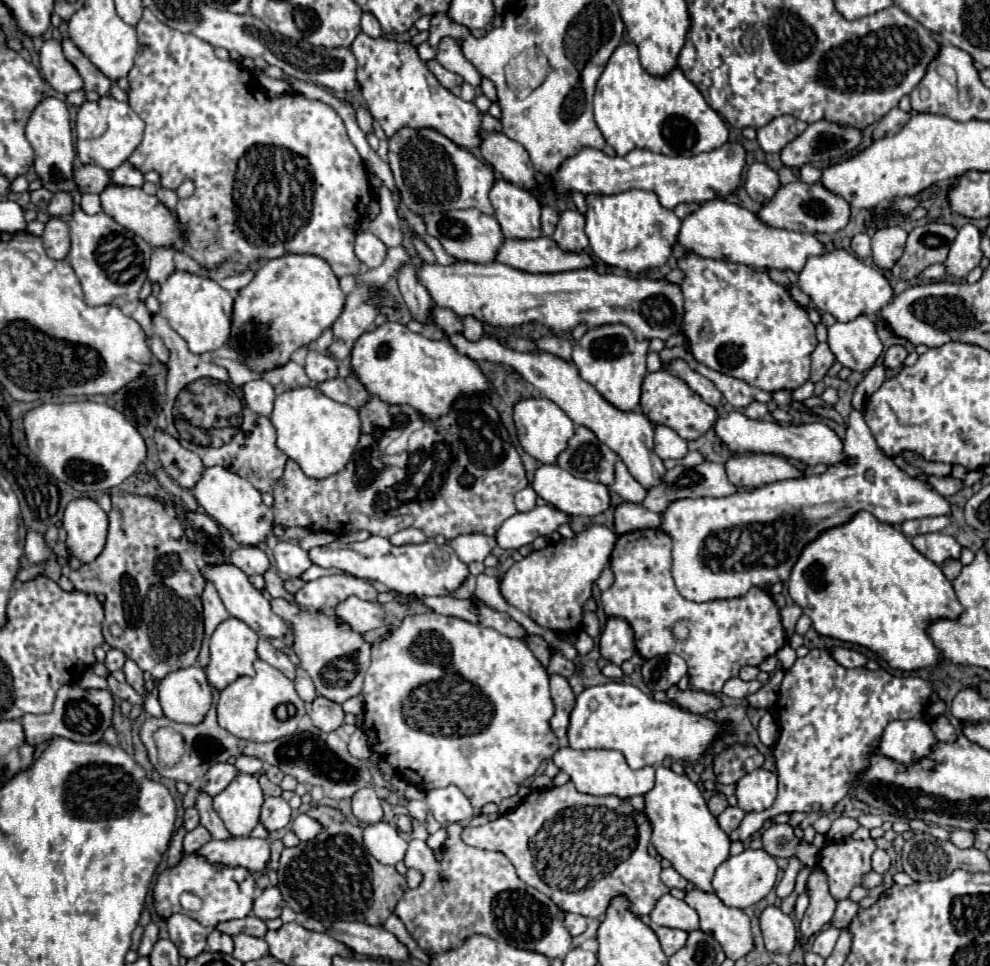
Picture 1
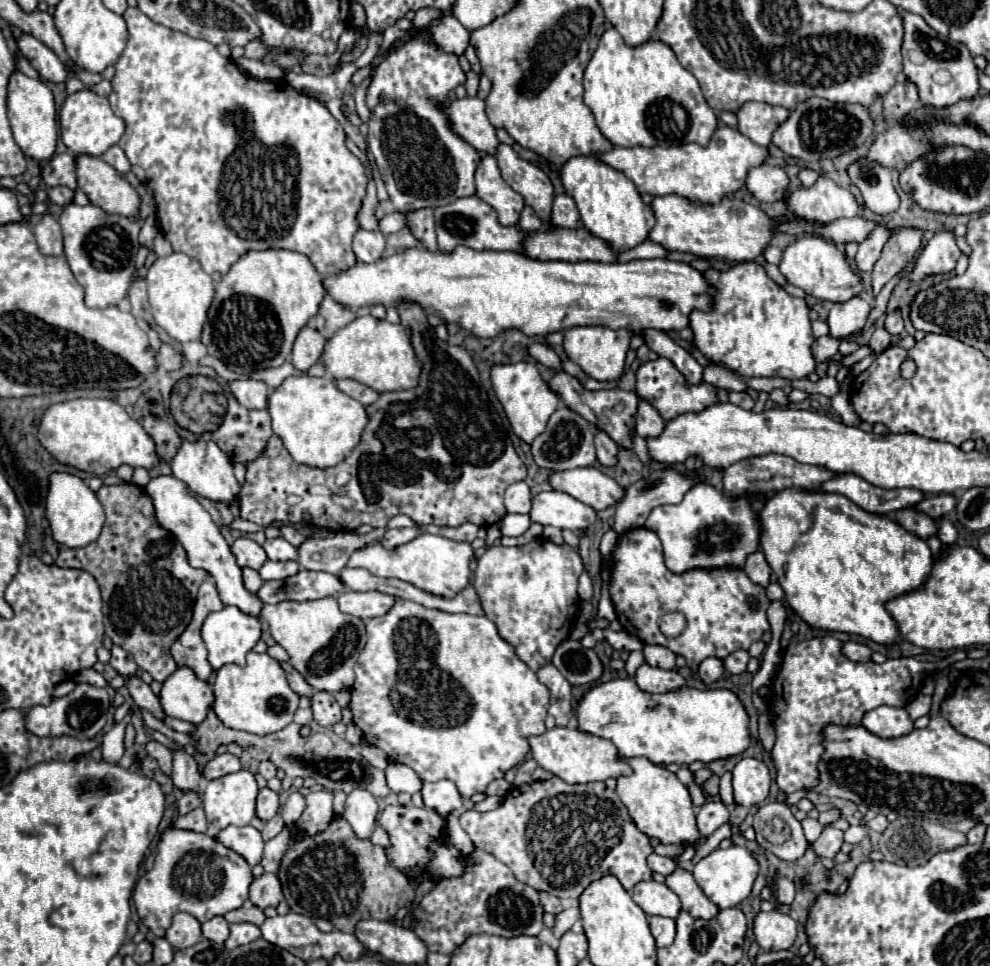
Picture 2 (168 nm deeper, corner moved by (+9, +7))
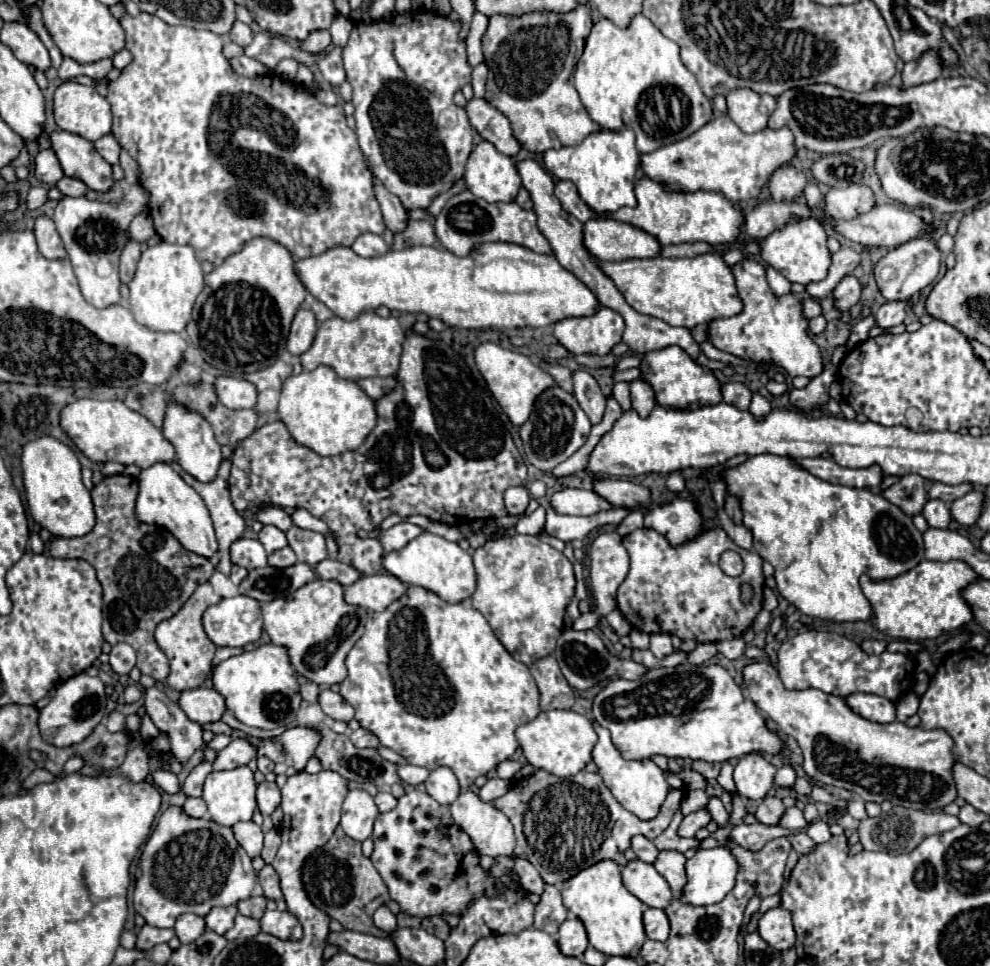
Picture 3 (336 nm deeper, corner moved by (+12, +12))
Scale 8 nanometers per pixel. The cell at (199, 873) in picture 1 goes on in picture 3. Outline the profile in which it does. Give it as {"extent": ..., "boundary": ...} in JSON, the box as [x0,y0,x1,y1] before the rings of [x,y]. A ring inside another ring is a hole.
{"extent":[133,807,255,927],"boundary":[[[169,807],[161,813],[159,821],[157,821],[157,827],[155,831],[151,833],[151,837],[147,839],[145,843],[145,849],[143,849],[143,855],[141,855],[141,871],[143,875],[137,879],[135,883],[135,893],[133,893],[133,905],[135,905],[135,911],[153,927],[173,927],[175,919],[183,913],[195,913],[195,915],[207,915],[213,907],[229,907],[229,905],[237,905],[239,901],[247,899],[251,893],[253,893],[253,887],[255,887],[255,871],[253,871],[253,865],[251,865],[251,859],[249,855],[245,853],[245,849],[235,841],[233,837],[233,831],[231,827],[223,827],[223,825],[217,825],[213,821],[207,821],[207,819],[193,819],[189,817],[181,807]]]}

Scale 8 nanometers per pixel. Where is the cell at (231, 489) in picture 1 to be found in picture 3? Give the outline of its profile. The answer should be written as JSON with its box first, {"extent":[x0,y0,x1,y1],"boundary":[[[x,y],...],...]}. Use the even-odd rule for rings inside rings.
{"extent":[163,401,223,483],"boundary":[[[167,401],[167,413],[165,413],[165,423],[163,423],[163,437],[175,447],[175,455],[179,465],[197,481],[209,483],[215,481],[217,469],[223,461],[221,457],[221,445],[217,443],[211,425],[197,413],[187,411],[185,407],[177,405],[175,401]]]}

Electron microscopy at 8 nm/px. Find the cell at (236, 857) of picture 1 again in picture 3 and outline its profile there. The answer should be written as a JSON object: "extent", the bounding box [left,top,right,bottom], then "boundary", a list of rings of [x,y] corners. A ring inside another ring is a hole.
{"extent":[233,821,263,857],"boundary":[[[253,821],[233,825],[233,835],[237,843],[247,851],[249,857],[257,857],[263,849],[263,831]]]}

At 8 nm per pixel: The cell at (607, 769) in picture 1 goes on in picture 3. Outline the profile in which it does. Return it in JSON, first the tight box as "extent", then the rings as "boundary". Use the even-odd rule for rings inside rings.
{"extent":[515,711,597,777],"boundary":[[[541,711],[533,721],[519,725],[515,731],[523,755],[535,769],[545,769],[555,777],[571,777],[585,769],[593,761],[593,745],[597,743],[597,733],[593,721],[575,711]]]}

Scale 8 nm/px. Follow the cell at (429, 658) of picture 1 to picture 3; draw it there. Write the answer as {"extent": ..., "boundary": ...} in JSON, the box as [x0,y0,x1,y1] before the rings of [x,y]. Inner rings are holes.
{"extent":[341,587,541,791],"boundary":[[[409,587],[407,593],[401,595],[397,601],[393,601],[385,611],[369,613],[367,615],[367,623],[365,623],[365,633],[355,643],[355,647],[349,651],[345,663],[347,663],[349,675],[341,683],[341,695],[355,709],[355,719],[359,721],[359,725],[363,729],[375,733],[379,737],[381,745],[393,749],[395,753],[405,757],[411,765],[419,765],[419,767],[425,767],[429,771],[433,771],[437,767],[449,767],[457,775],[459,785],[461,785],[463,791],[469,789],[479,775],[487,775],[501,761],[509,759],[517,751],[517,747],[519,747],[519,741],[515,737],[515,729],[519,725],[523,725],[523,723],[533,721],[541,713],[537,683],[533,681],[533,677],[529,673],[529,667],[525,663],[515,661],[509,655],[509,651],[495,637],[495,633],[489,627],[487,619],[477,609],[473,609],[469,603],[447,603],[447,601],[439,599],[433,591],[427,591],[423,587]]]}

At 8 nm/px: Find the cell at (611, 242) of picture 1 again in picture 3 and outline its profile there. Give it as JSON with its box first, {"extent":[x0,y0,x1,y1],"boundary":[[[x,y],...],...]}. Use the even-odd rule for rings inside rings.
{"extent":[543,127,639,217],"boundary":[[[629,127],[623,131],[601,131],[589,135],[583,143],[573,147],[549,149],[543,153],[543,161],[549,173],[557,179],[573,181],[581,199],[597,217],[615,213],[621,207],[635,207],[633,181],[639,167],[639,151],[635,147],[635,135]]]}

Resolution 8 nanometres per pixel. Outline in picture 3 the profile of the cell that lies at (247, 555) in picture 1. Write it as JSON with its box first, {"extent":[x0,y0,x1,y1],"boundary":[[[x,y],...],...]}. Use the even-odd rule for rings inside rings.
{"extent":[231,539,267,571],"boundary":[[[237,539],[231,545],[231,561],[251,571],[267,565],[267,553],[257,539]]]}

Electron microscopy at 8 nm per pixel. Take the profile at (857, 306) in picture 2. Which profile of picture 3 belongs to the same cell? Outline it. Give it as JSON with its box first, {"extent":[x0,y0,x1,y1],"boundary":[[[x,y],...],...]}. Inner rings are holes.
{"extent":[833,275,861,311],"boundary":[[[853,275],[843,277],[841,283],[833,291],[833,299],[835,299],[835,307],[839,311],[849,311],[861,299],[861,285],[859,285],[859,281]]]}

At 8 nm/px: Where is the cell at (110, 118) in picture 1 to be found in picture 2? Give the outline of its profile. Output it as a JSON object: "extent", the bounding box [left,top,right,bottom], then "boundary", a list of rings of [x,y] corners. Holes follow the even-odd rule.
{"extent":[60,88,124,156],"boundary":[[[84,88],[76,94],[70,94],[64,100],[60,108],[60,136],[62,136],[62,142],[68,146],[68,150],[76,154],[102,156],[104,150],[108,150],[120,140],[122,134],[124,134],[124,122],[120,122],[116,114],[112,114],[108,98],[98,96],[96,92]]]}

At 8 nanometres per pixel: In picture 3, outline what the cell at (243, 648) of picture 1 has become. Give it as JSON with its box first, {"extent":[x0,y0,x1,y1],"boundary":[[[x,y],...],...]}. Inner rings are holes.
{"extent":[203,595,263,647],"boundary":[[[245,595],[221,599],[203,613],[203,627],[217,647],[245,647],[263,631],[259,601]]]}

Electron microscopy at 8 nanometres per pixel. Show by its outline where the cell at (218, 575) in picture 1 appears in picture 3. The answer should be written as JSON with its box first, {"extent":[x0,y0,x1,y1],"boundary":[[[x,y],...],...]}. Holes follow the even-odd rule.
{"extent":[137,463,217,559],"boundary":[[[155,463],[149,469],[143,469],[141,475],[137,477],[139,483],[139,497],[137,497],[137,519],[143,523],[159,525],[169,529],[177,541],[191,553],[197,553],[201,557],[211,559],[217,549],[217,537],[213,529],[213,521],[209,521],[209,511],[205,509],[205,503],[197,495],[193,487],[189,487],[173,469],[169,463]]]}

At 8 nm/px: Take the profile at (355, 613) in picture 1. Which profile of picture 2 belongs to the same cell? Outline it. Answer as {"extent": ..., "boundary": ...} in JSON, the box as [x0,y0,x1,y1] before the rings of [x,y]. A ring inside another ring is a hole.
{"extent":[338,590,396,620],"boundary":[[[344,590],[338,596],[340,610],[352,616],[358,616],[362,620],[374,618],[374,616],[384,616],[392,606],[396,598],[390,594],[382,592],[354,592],[354,590]]]}

